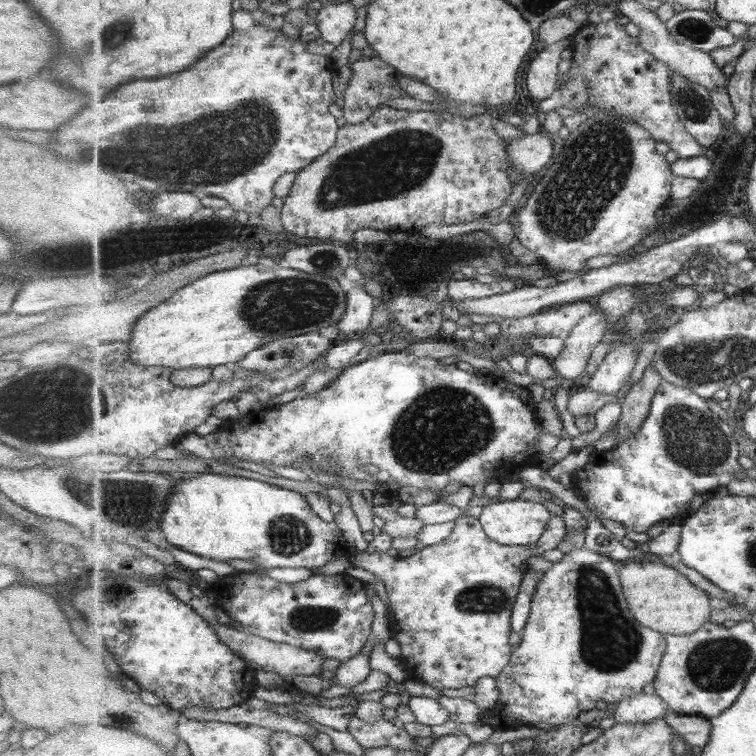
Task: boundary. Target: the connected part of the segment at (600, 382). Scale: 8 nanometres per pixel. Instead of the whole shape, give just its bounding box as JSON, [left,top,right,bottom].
[586,344,637,396]

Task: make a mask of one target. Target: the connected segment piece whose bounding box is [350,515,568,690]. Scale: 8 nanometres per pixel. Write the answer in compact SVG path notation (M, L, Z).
M461 515L456 519L456 526L449 538L424 547L411 556L389 556L383 551L367 549L355 553L350 562L383 581L391 605L390 632L400 645L402 658L409 664L409 672L431 688L458 689L475 686L485 676L497 677L512 662L514 651L509 642L513 632L512 610L530 570L527 558L559 548L567 533L563 515L555 515L534 548L510 547L491 539L479 518Z

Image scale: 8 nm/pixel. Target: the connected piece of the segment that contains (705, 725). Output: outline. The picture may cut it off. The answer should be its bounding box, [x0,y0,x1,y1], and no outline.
[667,714,711,748]

